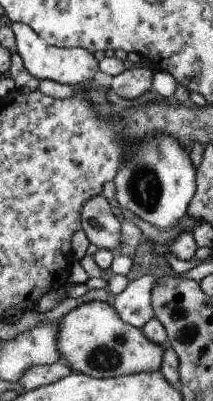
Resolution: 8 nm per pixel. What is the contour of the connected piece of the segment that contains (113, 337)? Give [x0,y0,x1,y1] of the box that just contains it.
[58,301,166,379]

